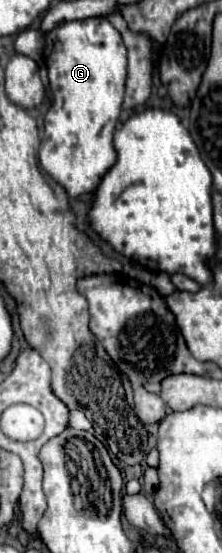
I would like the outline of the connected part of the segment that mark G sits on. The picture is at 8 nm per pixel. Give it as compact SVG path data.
M104 17L68 21L46 33L46 65L54 103L46 113L40 165L70 197L90 201L100 179L116 163L112 135L120 117L126 81L126 47Z

